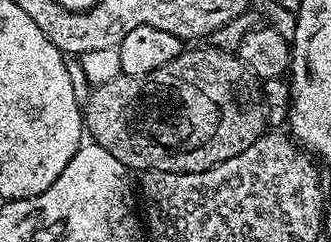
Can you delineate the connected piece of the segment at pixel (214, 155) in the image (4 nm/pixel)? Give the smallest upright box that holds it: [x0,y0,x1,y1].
[84,46,268,173]

